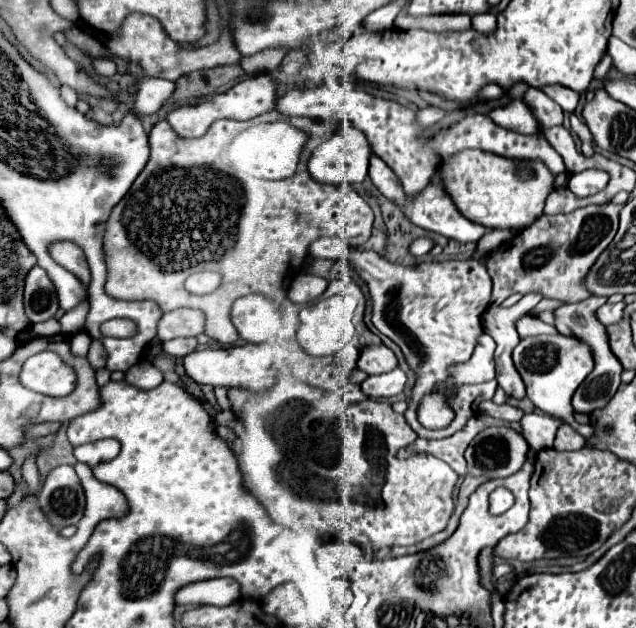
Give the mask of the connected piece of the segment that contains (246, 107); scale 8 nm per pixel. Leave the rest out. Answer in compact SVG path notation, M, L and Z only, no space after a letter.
M260 73L252 79L244 79L240 83L236 83L234 87L230 87L226 93L220 93L212 99L200 101L196 105L182 105L176 107L168 113L168 123L170 127L182 135L182 137L202 137L208 127L216 121L216 119L236 119L236 121L248 121L254 119L262 113L268 113L276 109L276 79L268 73Z

